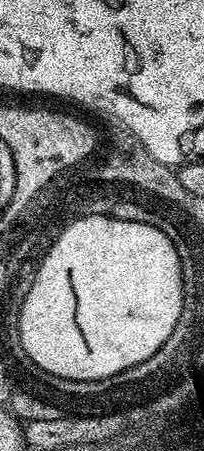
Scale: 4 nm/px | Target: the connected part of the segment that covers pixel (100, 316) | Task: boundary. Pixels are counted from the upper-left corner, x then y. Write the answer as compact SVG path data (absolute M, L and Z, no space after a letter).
M126 217L121 223L92 223L92 225L74 226L72 231L66 233L72 239L66 239L66 255L58 255L58 271L44 271L42 273L42 287L34 287L34 303L26 303L26 316L20 320L22 326L21 345L29 355L33 366L37 370L54 374L56 377L67 378L68 381L100 381L120 374L130 367L136 367L148 361L156 354L162 345L172 336L177 322L180 321L183 302L183 283L181 263L174 248L174 243L160 229L152 225L139 222L133 217Z

